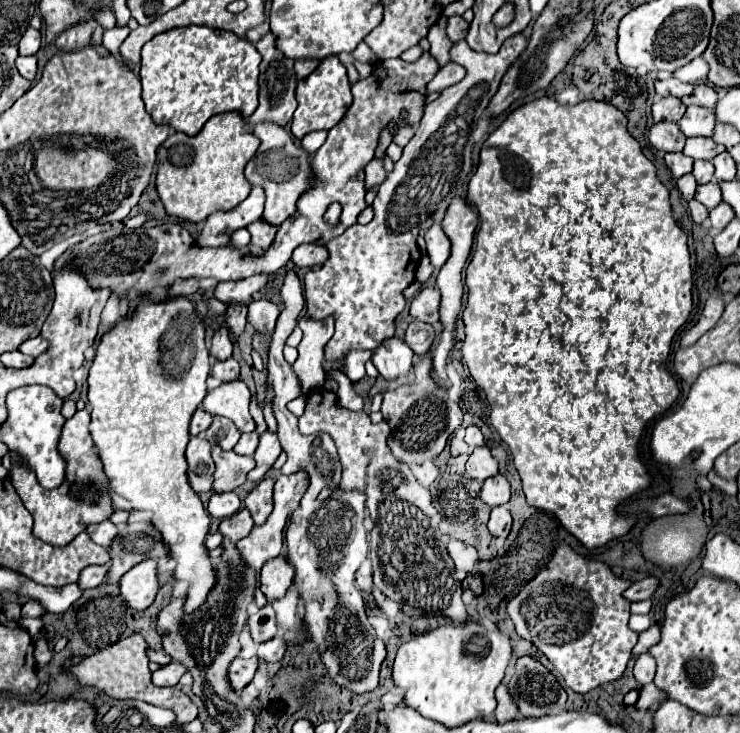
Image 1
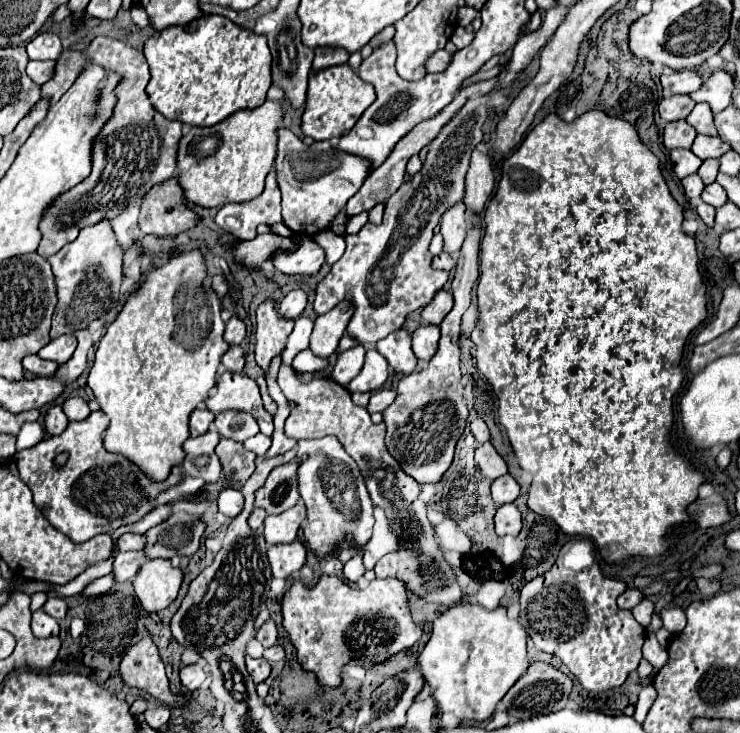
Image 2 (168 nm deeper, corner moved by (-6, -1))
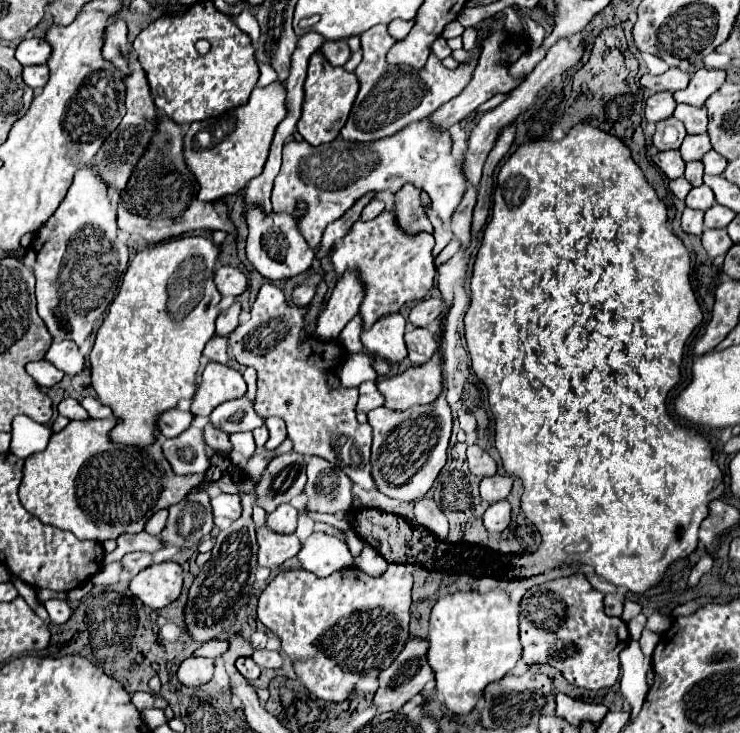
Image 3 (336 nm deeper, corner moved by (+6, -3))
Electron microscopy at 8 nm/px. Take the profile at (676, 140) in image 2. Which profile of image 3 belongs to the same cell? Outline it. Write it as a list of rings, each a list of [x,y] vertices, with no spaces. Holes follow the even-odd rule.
[[[672,116],[672,118],[666,118],[656,124],[652,142],[658,150],[668,150],[668,148],[678,148],[682,144],[684,136],[686,136],[686,128]]]

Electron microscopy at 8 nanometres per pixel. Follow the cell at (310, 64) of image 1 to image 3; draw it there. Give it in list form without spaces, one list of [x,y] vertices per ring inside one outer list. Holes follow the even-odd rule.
[[[344,40],[338,42],[324,42],[324,46],[320,48],[320,52],[324,52],[324,58],[332,64],[332,66],[344,66],[346,60],[350,58],[350,48]]]

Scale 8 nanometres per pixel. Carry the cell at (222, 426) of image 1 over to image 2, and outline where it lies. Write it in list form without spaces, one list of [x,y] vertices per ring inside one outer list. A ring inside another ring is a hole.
[[[226,410],[226,412],[216,414],[214,426],[220,436],[232,438],[236,442],[244,442],[246,438],[256,436],[260,432],[254,416],[242,410]]]

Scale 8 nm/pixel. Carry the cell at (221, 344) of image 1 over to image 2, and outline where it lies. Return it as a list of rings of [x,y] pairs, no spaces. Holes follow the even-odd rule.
[[[232,316],[226,324],[226,332],[224,332],[224,340],[228,344],[240,344],[246,336],[246,324],[244,320],[240,320],[238,316]]]

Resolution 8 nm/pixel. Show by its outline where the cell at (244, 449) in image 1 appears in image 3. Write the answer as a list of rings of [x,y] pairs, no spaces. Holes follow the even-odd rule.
[[[244,432],[244,434],[232,434],[232,436],[230,436],[230,442],[232,442],[234,450],[236,450],[236,452],[242,452],[246,458],[254,456],[254,452],[256,452],[256,442],[254,442],[252,432]]]

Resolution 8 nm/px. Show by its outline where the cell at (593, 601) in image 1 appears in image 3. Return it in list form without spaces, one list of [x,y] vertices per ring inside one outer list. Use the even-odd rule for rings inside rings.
[[[578,572],[572,576],[550,580],[540,586],[532,586],[524,594],[520,602],[520,640],[524,648],[522,660],[528,666],[546,662],[558,668],[570,684],[578,688],[586,688],[586,690],[602,690],[602,688],[610,688],[616,684],[618,672],[620,672],[618,654],[620,650],[628,646],[630,634],[622,618],[612,618],[604,614],[604,594],[594,590],[590,582],[586,580],[586,576]]]

